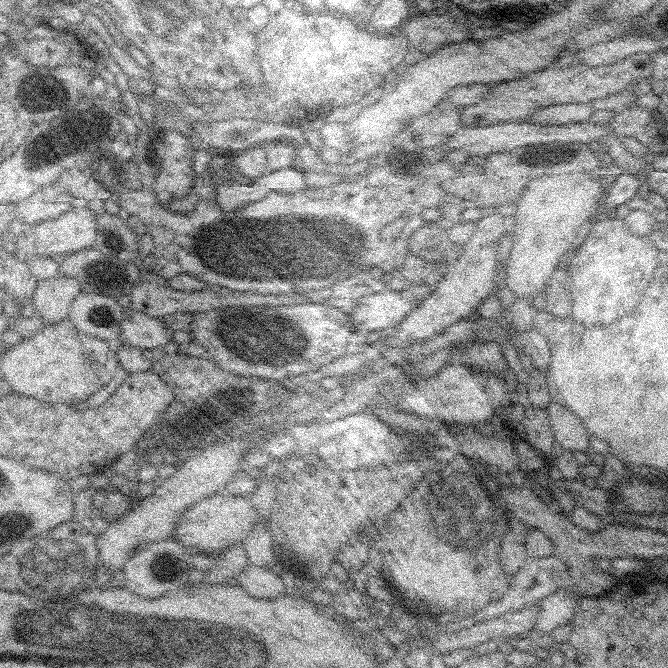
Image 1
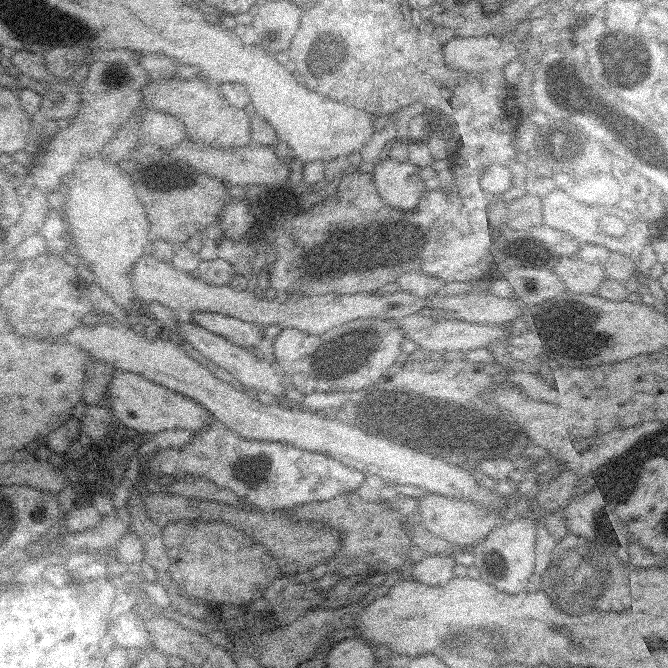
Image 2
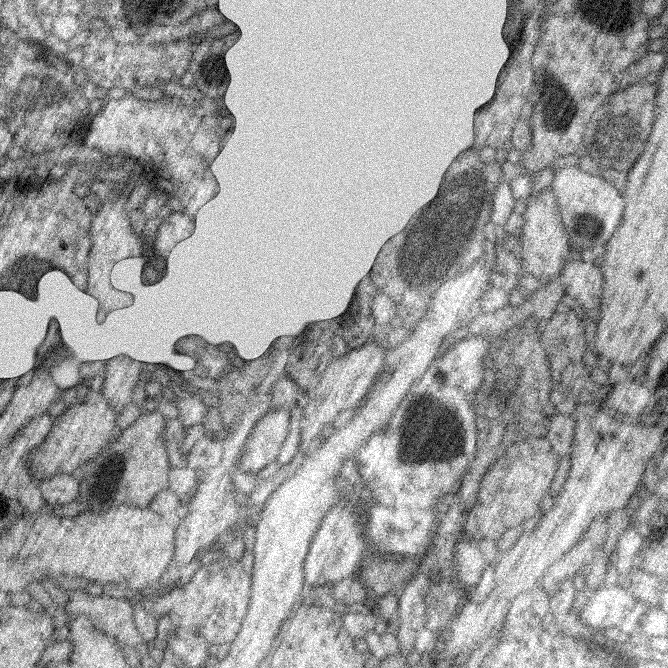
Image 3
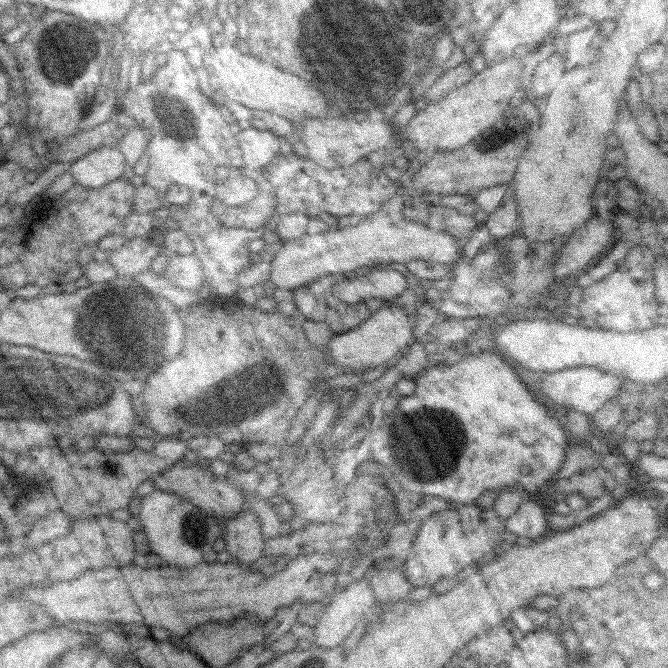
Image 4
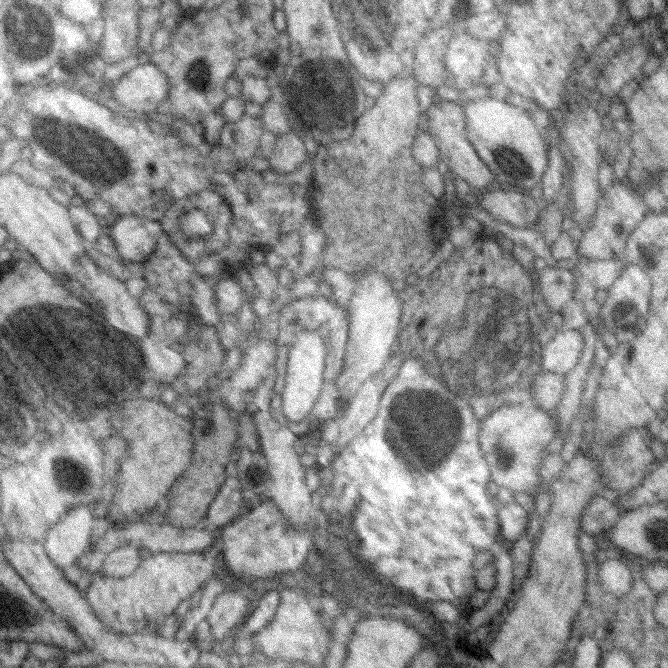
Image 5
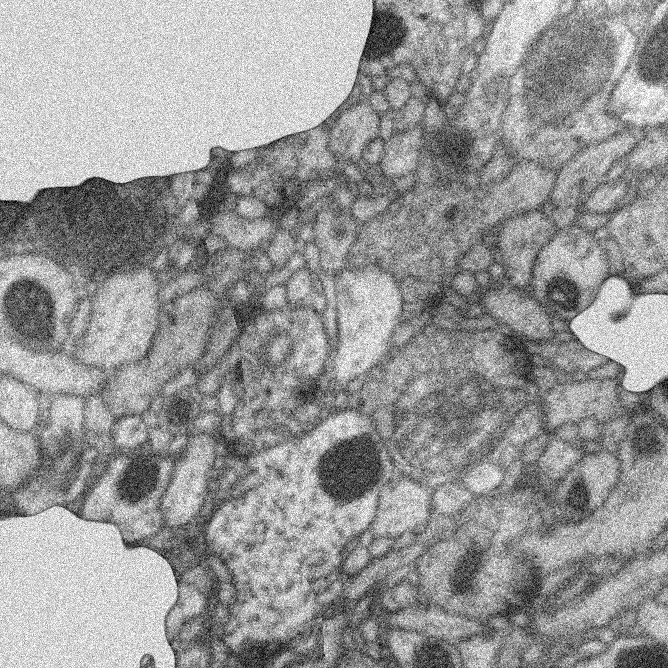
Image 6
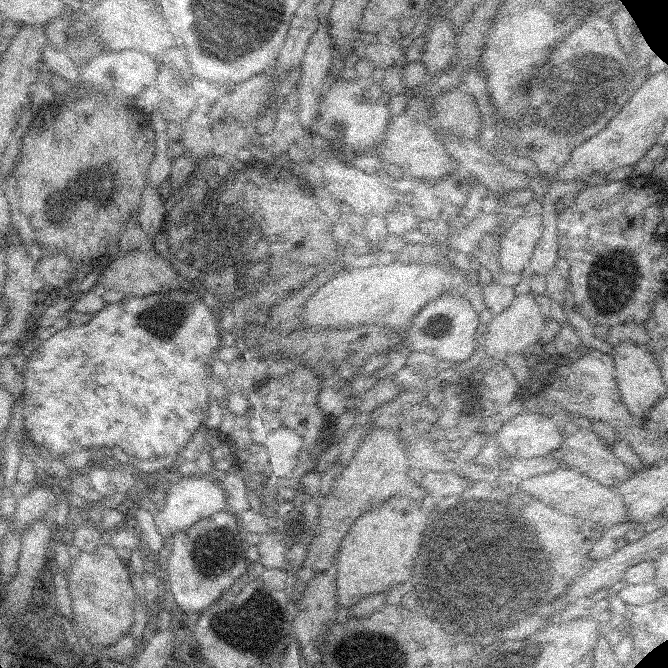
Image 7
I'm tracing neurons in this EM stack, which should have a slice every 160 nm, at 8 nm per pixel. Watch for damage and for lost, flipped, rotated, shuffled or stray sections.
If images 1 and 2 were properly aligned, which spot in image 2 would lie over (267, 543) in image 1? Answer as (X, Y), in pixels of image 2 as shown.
(409, 543)

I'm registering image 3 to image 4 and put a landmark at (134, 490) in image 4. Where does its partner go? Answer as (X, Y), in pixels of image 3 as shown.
(557, 153)

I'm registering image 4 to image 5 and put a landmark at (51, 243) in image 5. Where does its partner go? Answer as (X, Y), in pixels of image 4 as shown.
(254, 78)

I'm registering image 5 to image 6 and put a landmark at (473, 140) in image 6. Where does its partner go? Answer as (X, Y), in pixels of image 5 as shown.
(330, 80)

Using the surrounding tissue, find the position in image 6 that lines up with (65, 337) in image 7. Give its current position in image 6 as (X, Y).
(322, 574)

